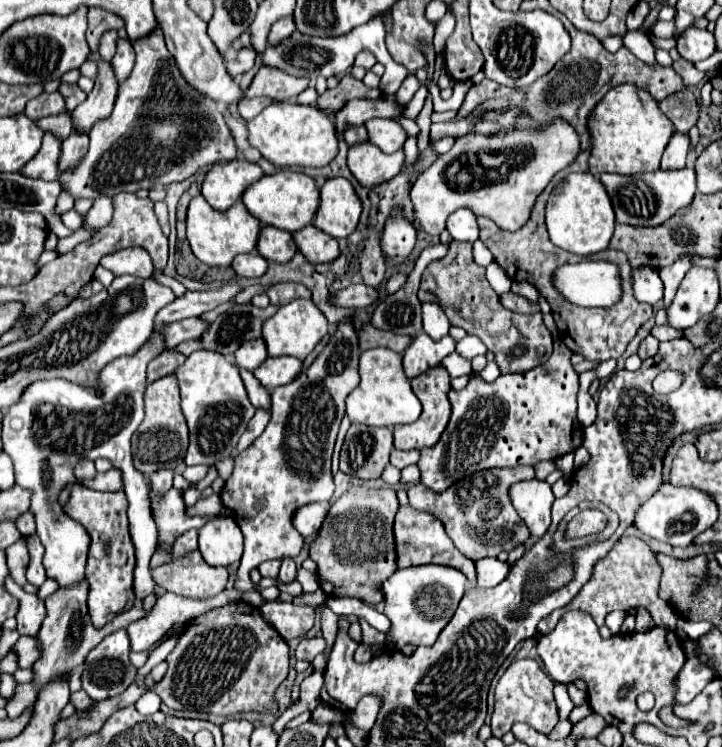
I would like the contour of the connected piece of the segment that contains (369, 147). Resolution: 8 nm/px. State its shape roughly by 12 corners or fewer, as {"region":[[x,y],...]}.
{"region":[[370,140],[348,150],[348,168],[362,186],[390,180],[404,148],[386,154]]}

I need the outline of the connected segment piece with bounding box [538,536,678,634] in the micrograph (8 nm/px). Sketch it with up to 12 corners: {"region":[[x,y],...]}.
{"region":[[622,536],[592,578],[538,622],[580,608],[598,626],[608,612],[648,608],[656,626],[676,628],[658,596],[660,564],[636,536]]}

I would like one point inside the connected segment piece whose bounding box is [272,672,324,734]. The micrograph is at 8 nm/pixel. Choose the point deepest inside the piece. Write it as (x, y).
(310, 689)

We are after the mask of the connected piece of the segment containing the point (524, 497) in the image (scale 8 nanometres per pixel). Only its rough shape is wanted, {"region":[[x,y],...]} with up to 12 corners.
{"region":[[526,480],[510,488],[512,504],[534,538],[550,528],[552,486]]}

